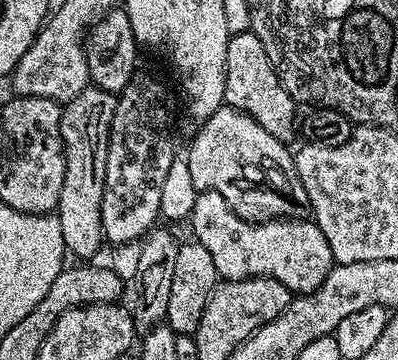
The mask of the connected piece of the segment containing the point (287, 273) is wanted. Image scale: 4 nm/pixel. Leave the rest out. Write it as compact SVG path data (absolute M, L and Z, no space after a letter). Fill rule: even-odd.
M224 200L220 203L220 268L216 270L221 280L229 279L273 279L296 295L309 295L326 281L334 260L330 245L314 221L308 219L272 219L268 223L252 223L236 208Z

